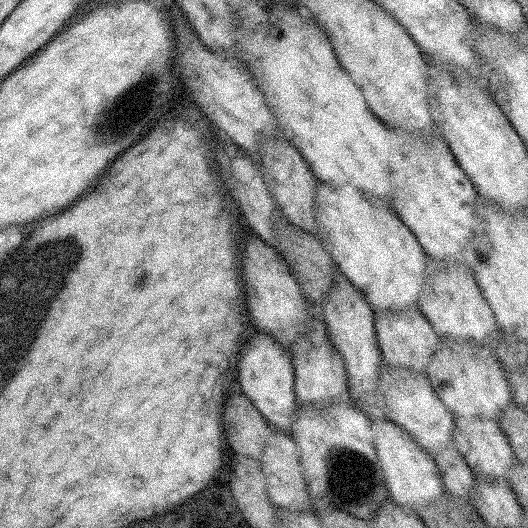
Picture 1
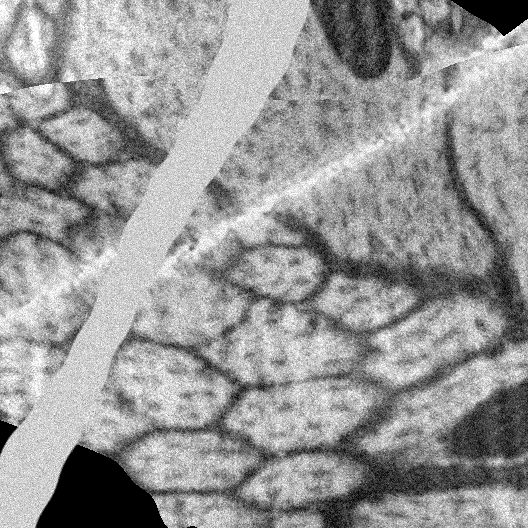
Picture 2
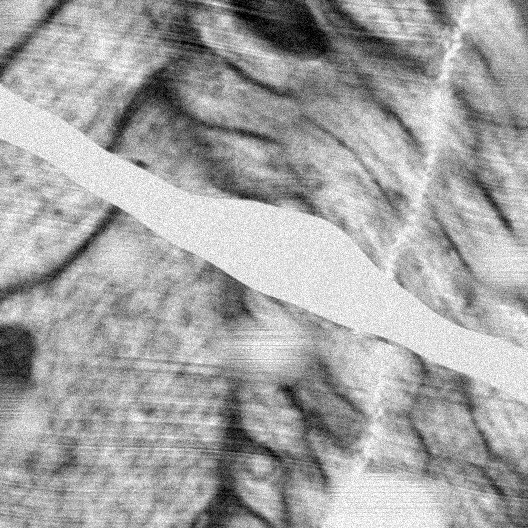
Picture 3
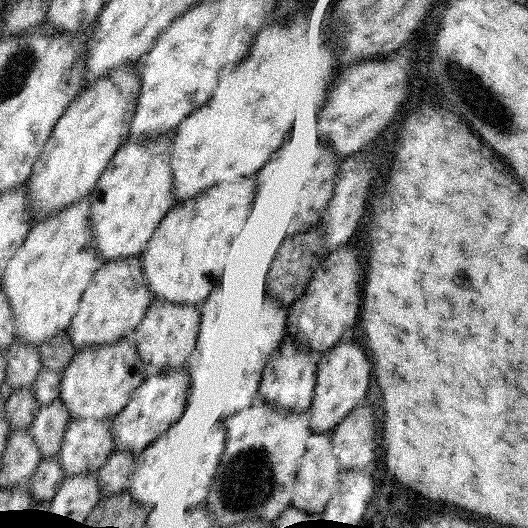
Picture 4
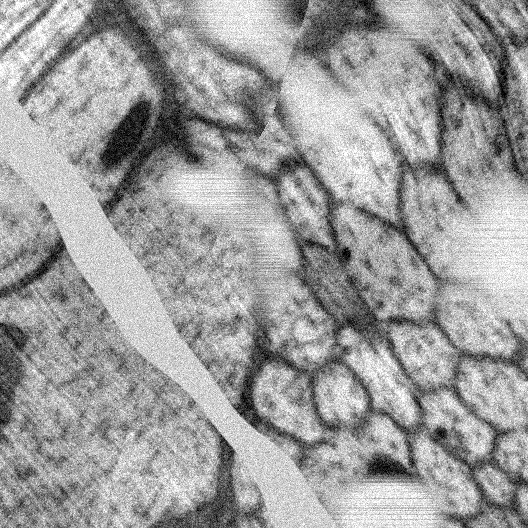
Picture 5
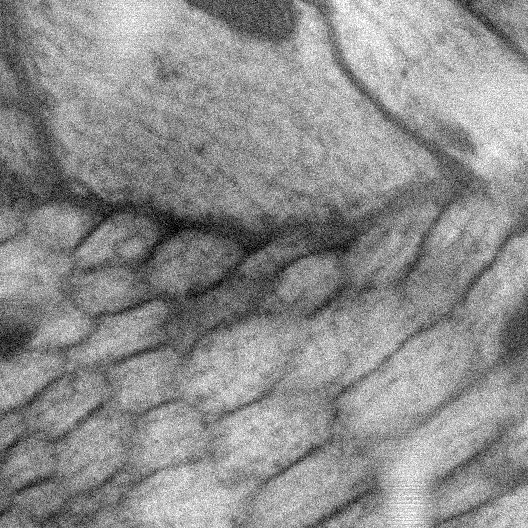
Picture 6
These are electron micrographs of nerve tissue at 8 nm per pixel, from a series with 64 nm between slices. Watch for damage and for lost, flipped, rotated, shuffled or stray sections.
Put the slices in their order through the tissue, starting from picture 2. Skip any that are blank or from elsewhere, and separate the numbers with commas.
2, 3, 6, 5, 4, 1

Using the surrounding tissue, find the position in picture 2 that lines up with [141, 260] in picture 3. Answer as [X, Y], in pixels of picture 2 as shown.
[408, 176]

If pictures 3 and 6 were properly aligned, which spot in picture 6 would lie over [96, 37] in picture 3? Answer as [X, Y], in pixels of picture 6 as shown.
[523, 131]

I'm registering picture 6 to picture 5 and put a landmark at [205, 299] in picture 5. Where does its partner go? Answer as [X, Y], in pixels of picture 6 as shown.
[239, 167]

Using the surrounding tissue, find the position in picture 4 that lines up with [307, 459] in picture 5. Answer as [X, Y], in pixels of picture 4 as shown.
[320, 453]

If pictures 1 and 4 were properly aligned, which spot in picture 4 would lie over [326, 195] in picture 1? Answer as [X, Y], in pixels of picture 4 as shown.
[253, 183]

